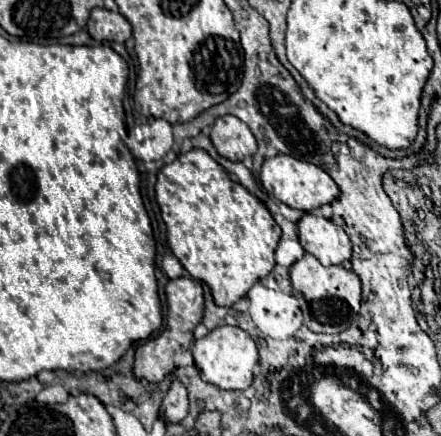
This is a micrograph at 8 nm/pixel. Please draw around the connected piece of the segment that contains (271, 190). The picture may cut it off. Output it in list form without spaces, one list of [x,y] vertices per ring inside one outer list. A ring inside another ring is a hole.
[[[279,153],[271,159],[265,159],[259,179],[269,195],[273,195],[277,201],[281,201],[293,209],[299,209],[299,211],[313,211],[313,209],[317,209],[325,203],[331,203],[333,199],[339,197],[339,187],[321,167],[307,163],[307,161],[299,161],[291,155]]]

